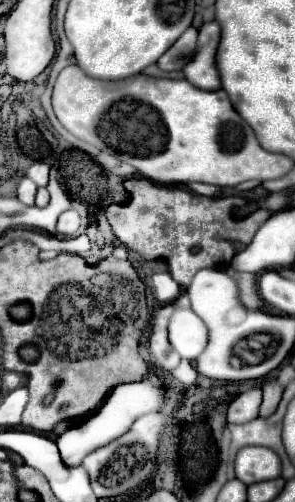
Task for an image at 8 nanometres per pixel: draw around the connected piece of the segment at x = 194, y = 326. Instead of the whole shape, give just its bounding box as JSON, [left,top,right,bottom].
[169,308,207,360]

